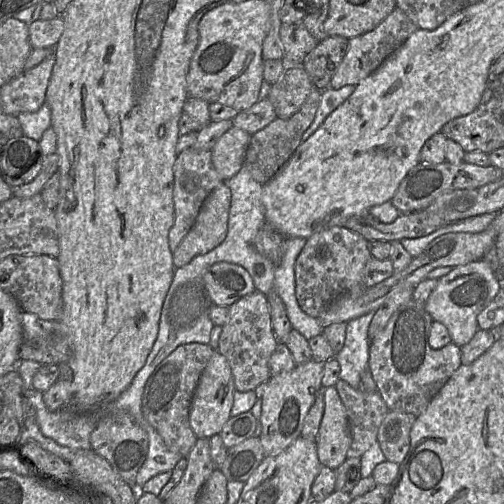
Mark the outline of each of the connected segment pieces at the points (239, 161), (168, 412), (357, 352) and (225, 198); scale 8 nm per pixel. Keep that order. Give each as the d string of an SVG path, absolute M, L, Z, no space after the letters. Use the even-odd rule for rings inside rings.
M232 126L212 148L212 163L224 181L234 177L245 165L250 138L248 132Z
M210 344L180 345L156 367L144 388L142 412L145 418L166 446L182 457L188 457L198 439L190 425L190 406L201 373L215 351Z
M369 312L347 323L343 348L334 357L340 365L339 378L354 389L359 389L362 373L369 369L368 329L373 314Z
M224 182L208 195L193 227L173 253L176 269L185 266L196 256L213 250L225 240L231 202L231 189Z

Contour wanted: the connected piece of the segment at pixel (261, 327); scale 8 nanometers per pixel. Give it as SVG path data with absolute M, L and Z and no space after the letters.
M256 290L240 298L229 309L230 317L228 322L223 326L219 338L218 351L228 360L236 390L240 392L255 391L260 384L266 383L270 379L269 360L279 343L272 326L270 304L266 295Z

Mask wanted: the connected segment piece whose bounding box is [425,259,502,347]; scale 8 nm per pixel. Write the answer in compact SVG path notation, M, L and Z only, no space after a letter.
M484 259L456 266L439 279L436 287L429 294L425 309L433 321L438 321L447 328L451 341L462 347L479 329L477 316L494 299L501 285L502 281Z

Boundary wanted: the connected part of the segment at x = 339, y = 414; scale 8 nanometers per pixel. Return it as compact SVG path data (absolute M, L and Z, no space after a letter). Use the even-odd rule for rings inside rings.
M335 387L324 389L324 414L316 439L322 464L336 470L347 458L352 443L346 408Z

